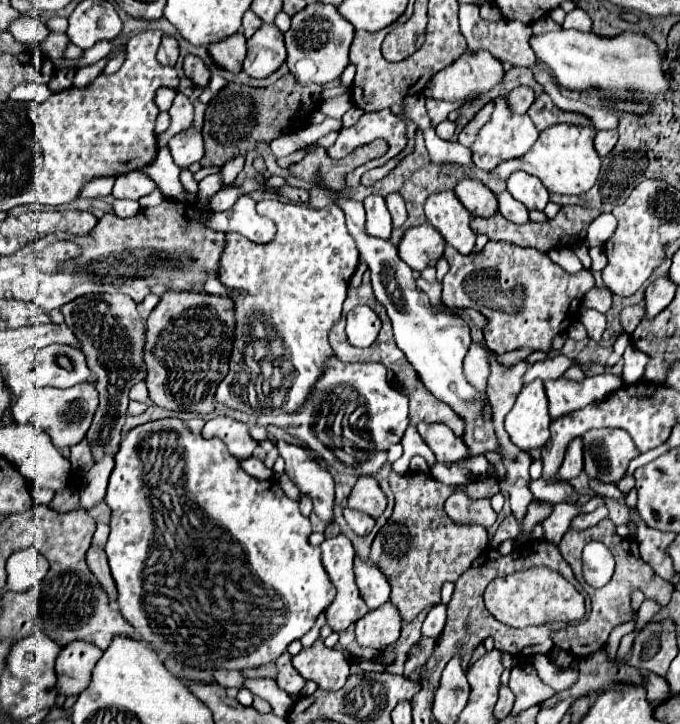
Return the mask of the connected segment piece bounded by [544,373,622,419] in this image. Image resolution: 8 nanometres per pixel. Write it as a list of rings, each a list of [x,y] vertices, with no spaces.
[[[612,373],[586,377],[584,381],[570,381],[564,377],[556,381],[544,381],[546,397],[550,403],[550,419],[568,415],[570,411],[576,411],[576,407],[586,407],[586,403],[602,401],[618,387],[622,387],[622,379]]]

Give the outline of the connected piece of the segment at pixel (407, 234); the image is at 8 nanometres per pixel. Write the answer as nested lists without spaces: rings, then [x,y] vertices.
[[[424,223],[404,231],[398,243],[398,255],[410,269],[422,271],[426,267],[436,265],[436,261],[444,253],[444,245],[446,241],[442,239],[442,235],[438,235],[434,227]]]

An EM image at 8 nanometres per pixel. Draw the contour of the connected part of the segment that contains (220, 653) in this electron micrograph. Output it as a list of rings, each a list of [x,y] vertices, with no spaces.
[[[160,419],[152,423],[144,423],[134,427],[126,433],[120,451],[116,453],[116,465],[110,475],[108,491],[106,491],[106,505],[112,509],[110,519],[110,537],[106,543],[106,557],[112,571],[112,577],[118,587],[118,607],[124,619],[140,633],[142,641],[162,649],[166,655],[178,659],[184,665],[196,669],[246,669],[246,667],[260,667],[270,661],[276,661],[286,647],[302,639],[314,625],[316,617],[326,611],[332,603],[336,591],[330,583],[322,561],[320,549],[312,547],[308,537],[312,533],[308,517],[298,511],[298,503],[288,499],[276,479],[254,479],[242,471],[238,459],[228,453],[228,447],[220,439],[204,439],[202,435],[194,435],[180,419]]]

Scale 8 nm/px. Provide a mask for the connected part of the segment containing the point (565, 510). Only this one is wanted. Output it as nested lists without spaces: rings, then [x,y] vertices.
[[[580,495],[576,504],[556,504],[551,515],[543,521],[545,540],[557,545],[568,531],[570,521],[580,513],[579,508],[589,500],[589,495]]]

